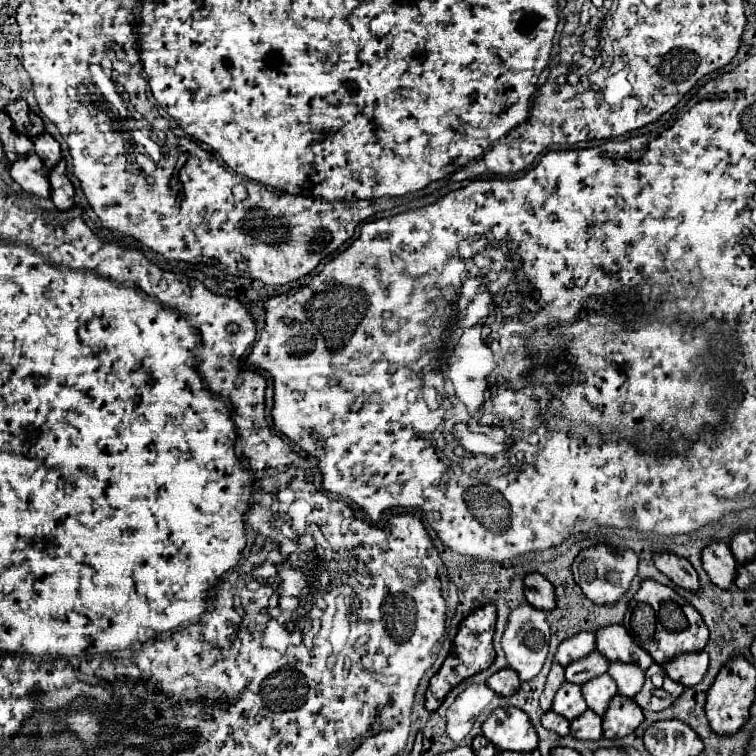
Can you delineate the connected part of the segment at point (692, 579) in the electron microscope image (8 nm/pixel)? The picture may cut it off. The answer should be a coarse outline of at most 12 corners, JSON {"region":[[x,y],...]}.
{"region":[[657,554],[655,566],[677,586],[701,590],[697,572],[685,558]]}

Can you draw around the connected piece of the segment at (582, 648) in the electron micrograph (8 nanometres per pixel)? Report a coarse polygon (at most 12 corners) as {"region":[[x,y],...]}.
{"region":[[581,632],[559,644],[555,662],[569,666],[595,650],[595,634]]}

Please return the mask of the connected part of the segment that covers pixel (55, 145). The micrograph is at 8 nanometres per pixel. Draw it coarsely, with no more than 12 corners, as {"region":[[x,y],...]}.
{"region":[[49,132],[33,138],[33,152],[47,172],[61,162],[59,142]]}

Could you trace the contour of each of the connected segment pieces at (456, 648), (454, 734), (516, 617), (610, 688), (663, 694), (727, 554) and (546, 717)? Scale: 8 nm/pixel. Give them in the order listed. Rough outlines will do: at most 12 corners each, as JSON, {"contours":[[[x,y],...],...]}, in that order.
{"contours":[[[495,606],[469,614],[425,694],[427,712],[495,660]],[[471,684],[447,710],[447,736],[459,744],[495,692]],[[511,612],[501,646],[523,682],[547,658],[545,612]],[[609,674],[581,686],[587,706],[603,714],[617,686]],[[659,664],[653,674],[663,676],[663,686],[651,684],[651,672],[635,702],[643,710],[659,712],[669,708],[685,688],[665,676]],[[727,544],[703,550],[703,568],[711,582],[731,588],[737,560]],[[551,712],[541,716],[541,724],[559,736],[569,736],[569,720]]]}

